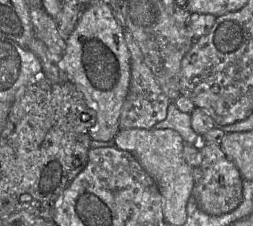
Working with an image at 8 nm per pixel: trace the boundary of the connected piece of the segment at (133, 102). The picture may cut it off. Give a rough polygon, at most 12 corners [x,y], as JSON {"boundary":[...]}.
{"boundary":[[130,30],[131,79],[120,129],[152,129],[167,116],[164,94]]}

